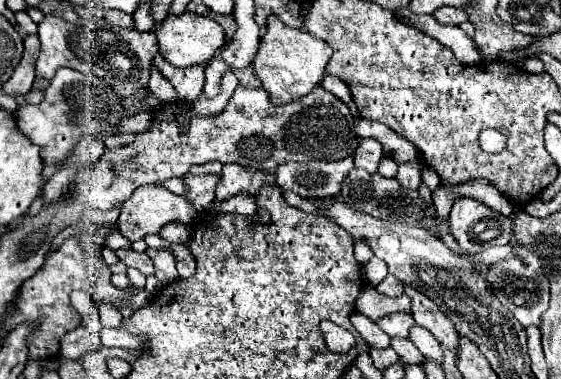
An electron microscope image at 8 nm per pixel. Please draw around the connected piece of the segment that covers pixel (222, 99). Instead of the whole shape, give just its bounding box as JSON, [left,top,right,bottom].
[205,70,239,114]

